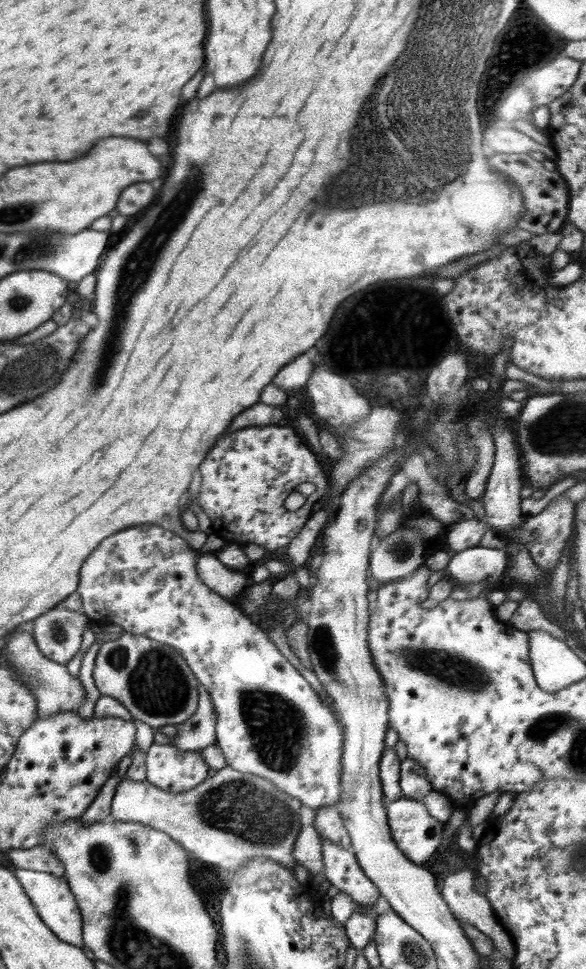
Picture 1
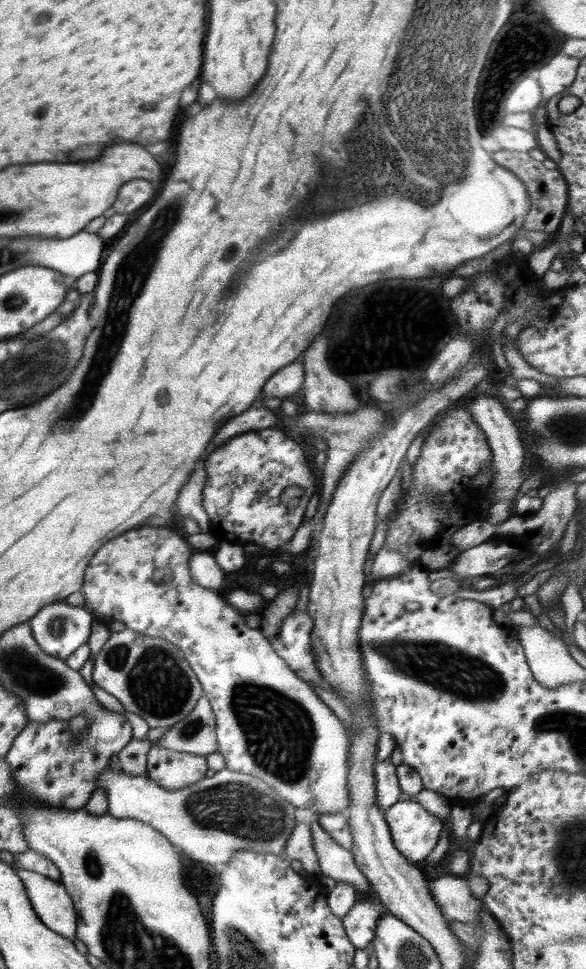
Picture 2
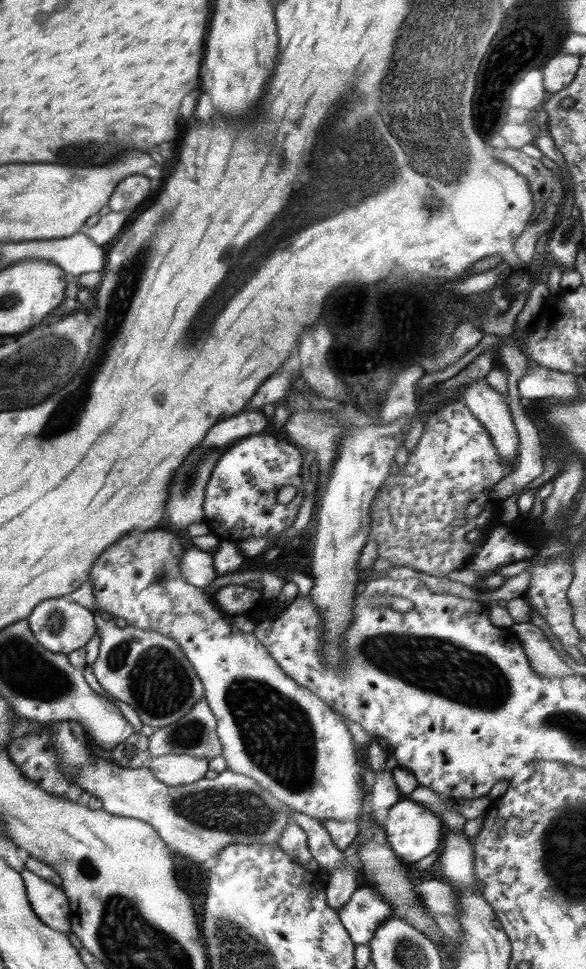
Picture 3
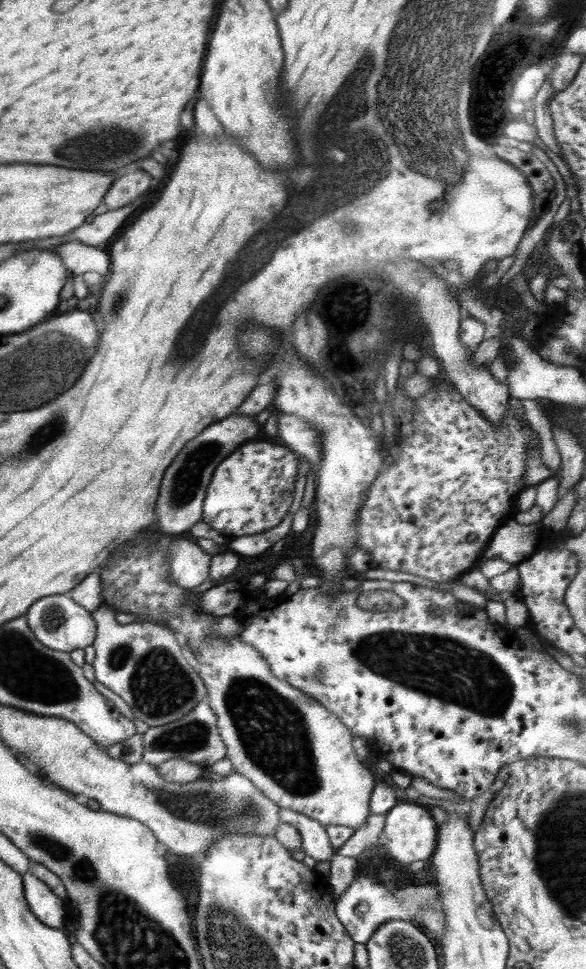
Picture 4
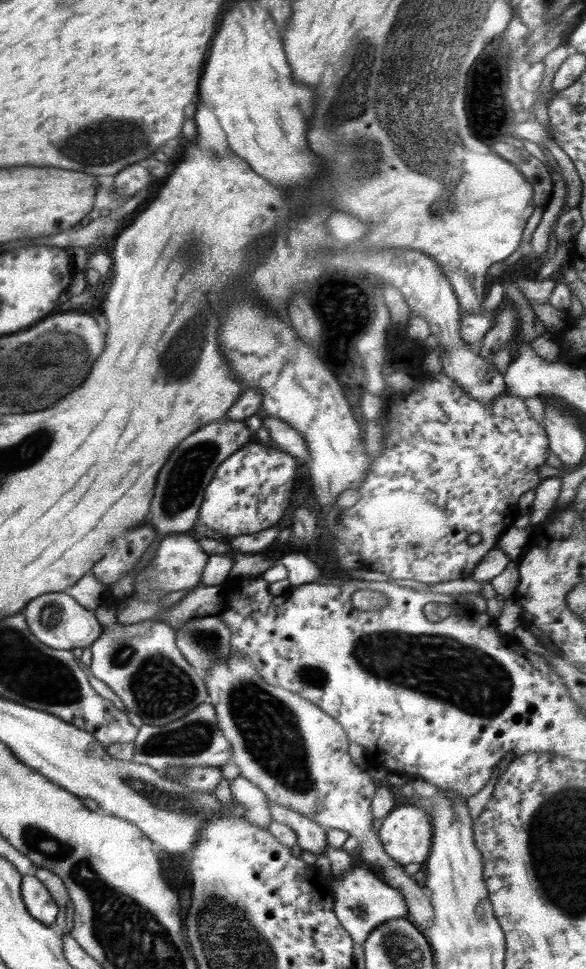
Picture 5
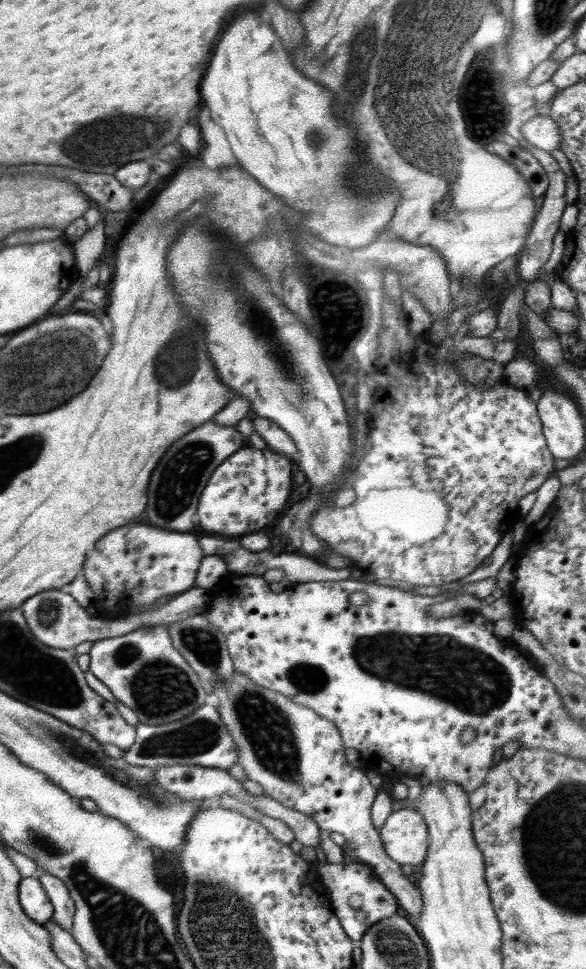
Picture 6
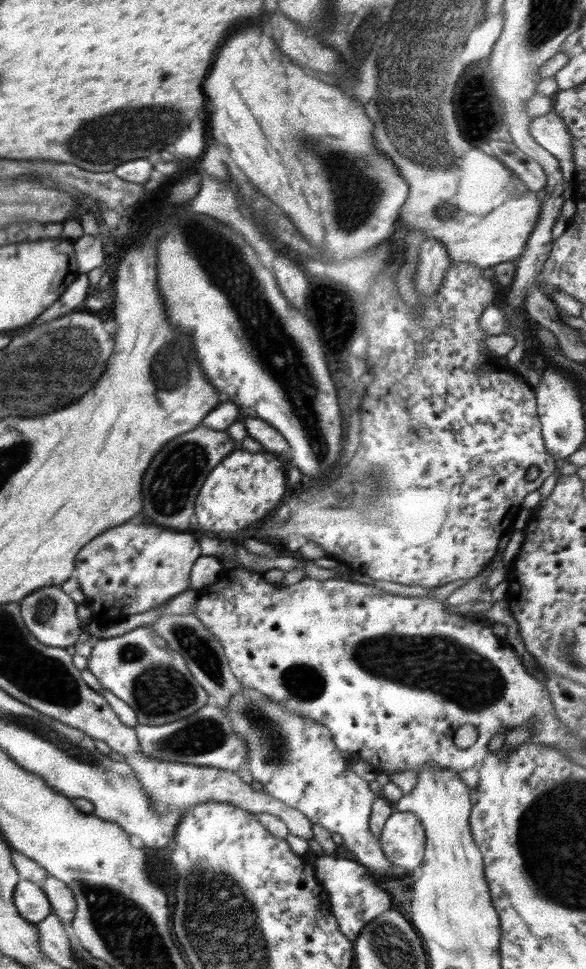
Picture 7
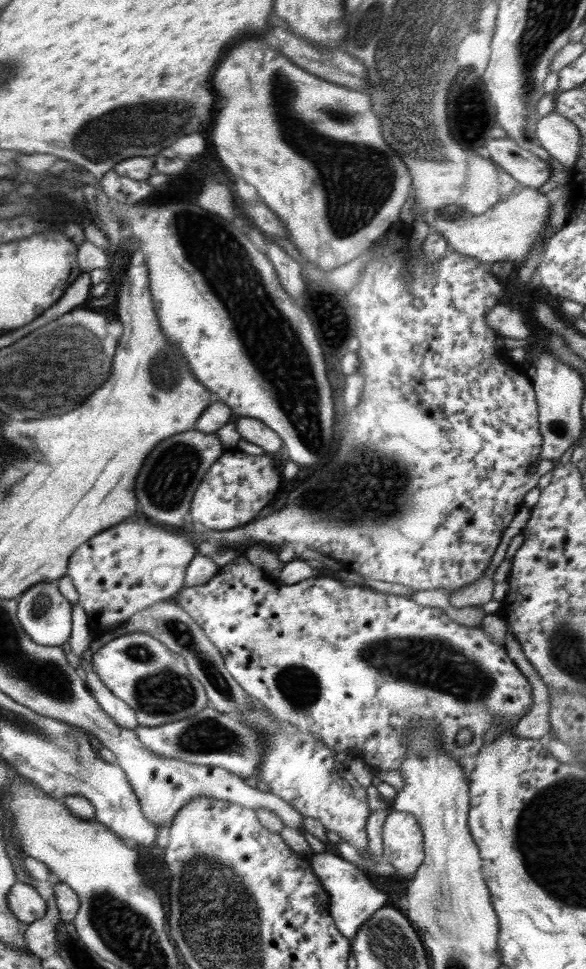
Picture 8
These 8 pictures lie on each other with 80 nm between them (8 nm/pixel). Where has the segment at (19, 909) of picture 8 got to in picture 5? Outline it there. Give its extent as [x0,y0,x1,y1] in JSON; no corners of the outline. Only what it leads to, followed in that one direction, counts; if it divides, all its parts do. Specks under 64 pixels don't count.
[21,875,59,927]

